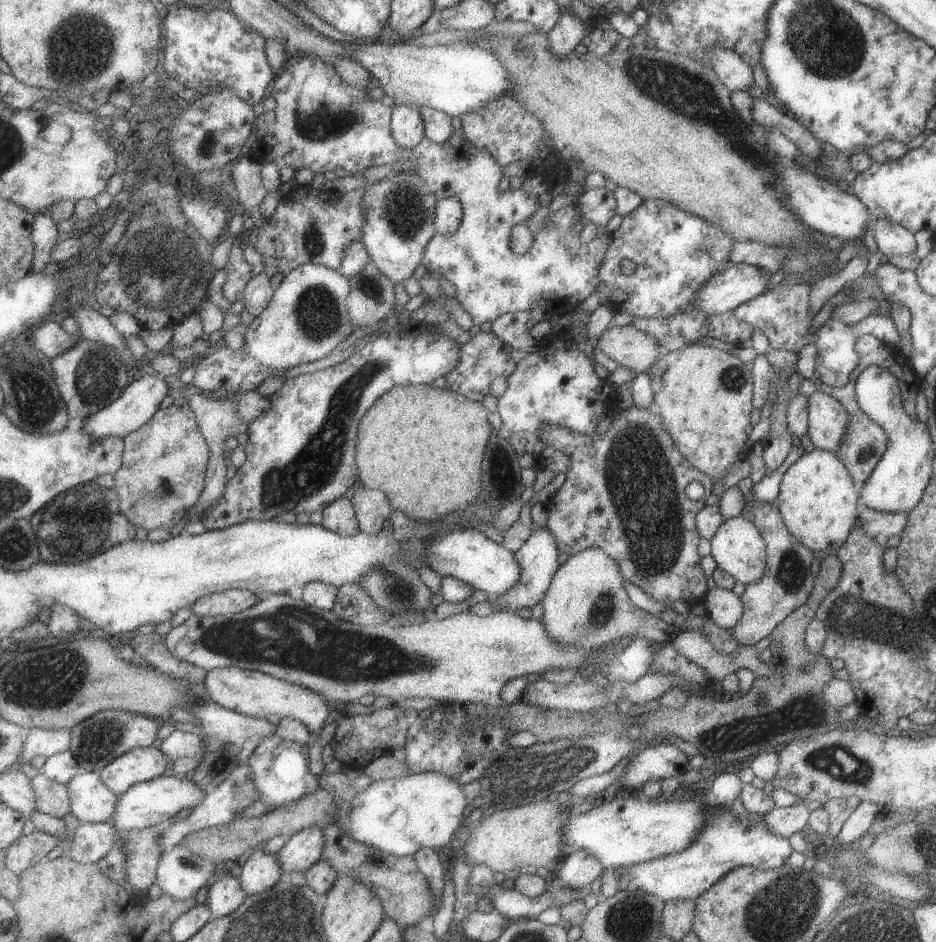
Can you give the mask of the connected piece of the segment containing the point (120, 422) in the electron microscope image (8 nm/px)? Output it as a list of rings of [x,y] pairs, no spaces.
[[[160,374],[142,375],[130,384],[127,392],[115,404],[104,408],[98,415],[90,416],[84,420],[84,429],[99,439],[104,439],[108,436],[126,439],[129,435],[132,435],[132,432],[143,428],[147,423],[150,423],[150,420],[156,417],[156,414],[162,408],[162,402],[168,398],[171,390],[170,384]]]

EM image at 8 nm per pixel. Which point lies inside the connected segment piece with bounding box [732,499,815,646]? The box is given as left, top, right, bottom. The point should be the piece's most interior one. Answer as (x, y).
(787, 583)

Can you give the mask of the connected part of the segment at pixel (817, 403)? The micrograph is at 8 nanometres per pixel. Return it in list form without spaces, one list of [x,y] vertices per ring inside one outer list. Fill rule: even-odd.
[[[817,390],[808,396],[808,424],[816,449],[834,451],[848,432],[848,412],[833,396]]]

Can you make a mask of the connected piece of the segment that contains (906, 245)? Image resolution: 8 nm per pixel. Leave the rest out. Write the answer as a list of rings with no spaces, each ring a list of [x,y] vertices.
[[[888,218],[877,219],[874,234],[879,250],[886,256],[906,256],[916,252],[915,234],[902,224]]]

